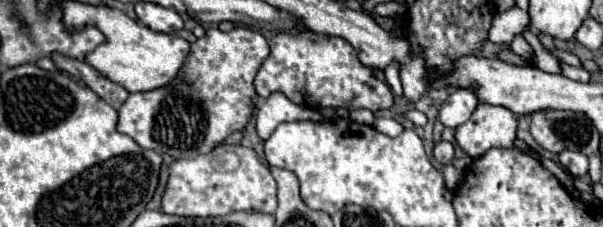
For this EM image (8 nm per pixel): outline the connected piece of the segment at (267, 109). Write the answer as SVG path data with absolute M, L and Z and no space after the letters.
M275 92L257 110L257 134L261 140L267 140L281 122L297 122L297 120L325 122L325 116L315 108L297 106L283 94Z

